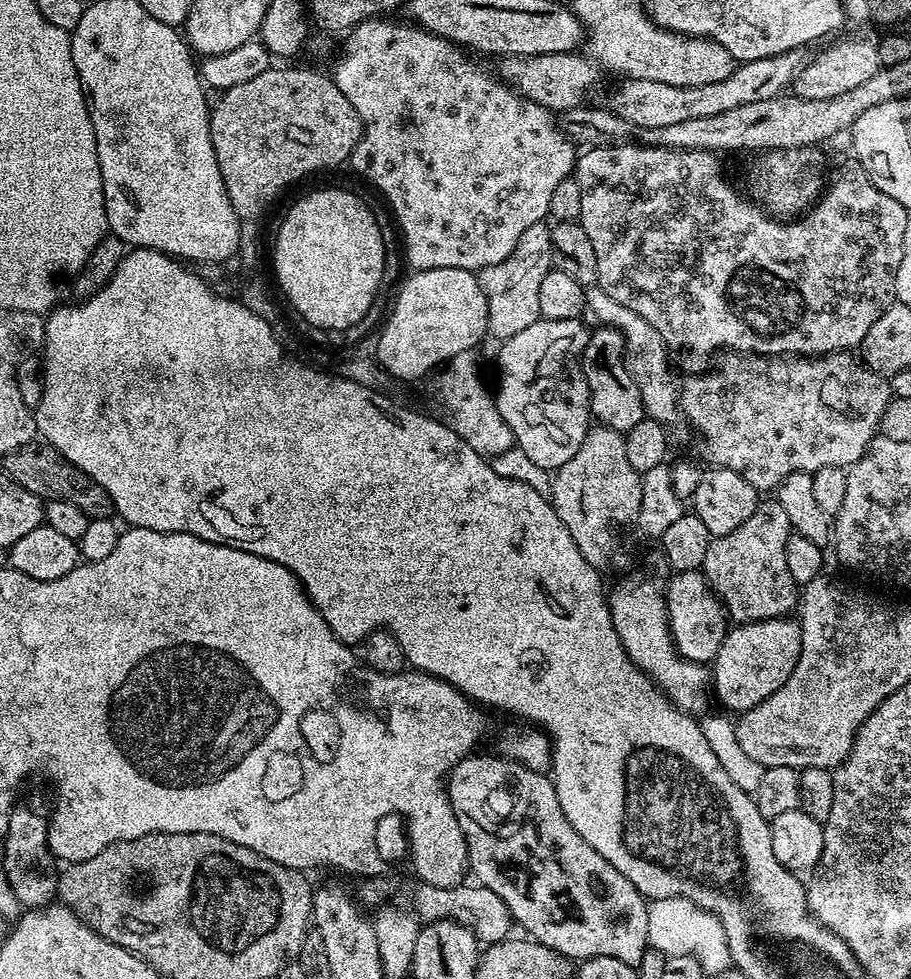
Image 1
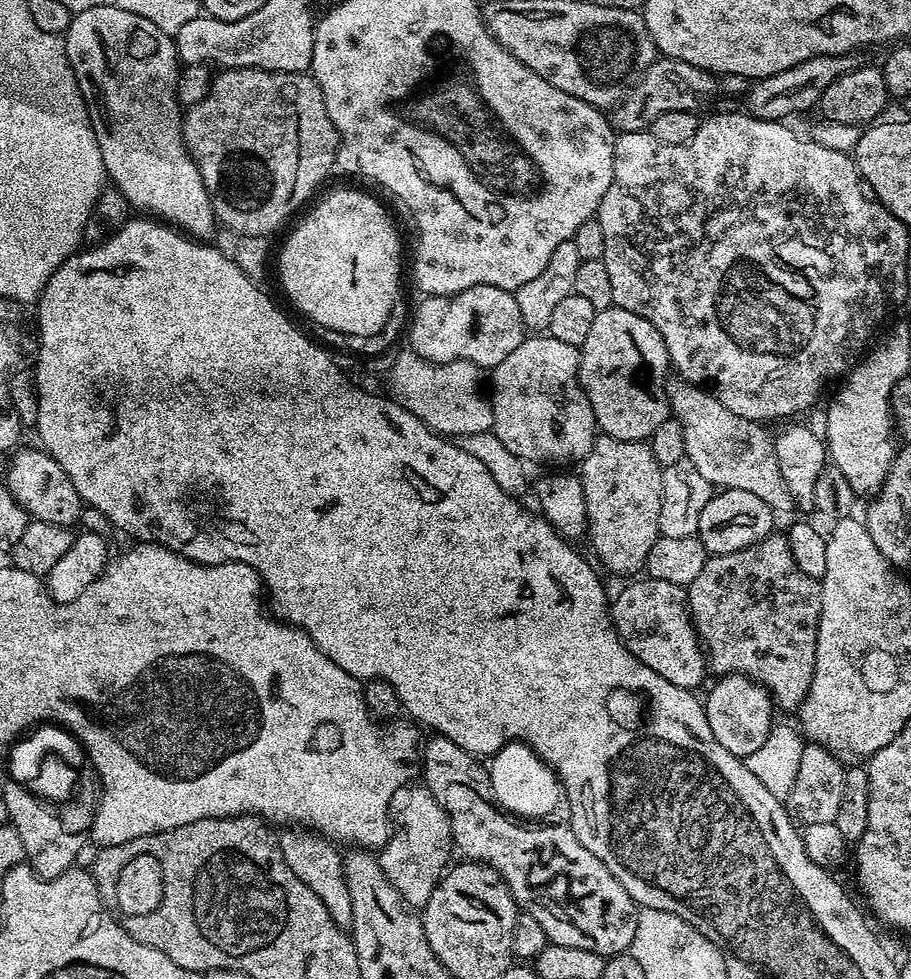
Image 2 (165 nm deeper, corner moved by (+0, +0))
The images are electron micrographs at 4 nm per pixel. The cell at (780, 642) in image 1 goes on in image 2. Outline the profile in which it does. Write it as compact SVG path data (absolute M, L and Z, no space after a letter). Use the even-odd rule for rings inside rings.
M749 676L719 677L717 684L708 692L708 697L703 697L706 722L710 722L710 730L714 730L714 738L730 750L730 754L738 757L749 756L766 742L770 730L774 726L772 712L774 713L774 701L768 695L761 684L757 684Z

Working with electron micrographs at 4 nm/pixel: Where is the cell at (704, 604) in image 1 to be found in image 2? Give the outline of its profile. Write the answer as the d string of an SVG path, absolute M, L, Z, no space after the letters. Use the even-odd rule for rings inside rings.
M633 579L616 600L611 601L610 615L618 638L654 674L662 674L666 682L689 690L699 689L706 673L706 657L696 628L692 625L692 613L688 611L688 597L685 589L665 580Z

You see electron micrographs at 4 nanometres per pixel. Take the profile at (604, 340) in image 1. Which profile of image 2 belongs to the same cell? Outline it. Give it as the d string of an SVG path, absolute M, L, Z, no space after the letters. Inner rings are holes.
M615 306L597 311L594 323L580 350L580 387L590 398L596 427L601 433L619 440L647 441L670 419L669 385L664 384L664 368L644 360L640 348L663 349L662 334L646 316Z

